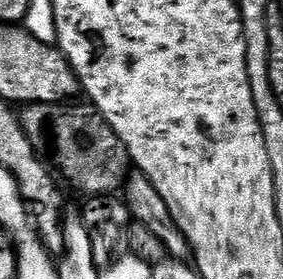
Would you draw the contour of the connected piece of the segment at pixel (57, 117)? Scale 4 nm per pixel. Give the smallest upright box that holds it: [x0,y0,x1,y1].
[19,101,131,197]

